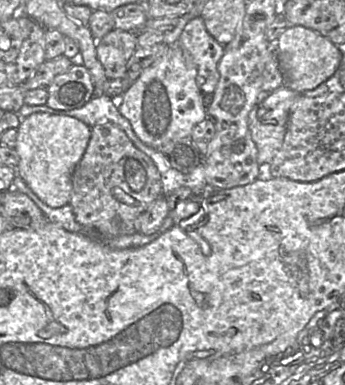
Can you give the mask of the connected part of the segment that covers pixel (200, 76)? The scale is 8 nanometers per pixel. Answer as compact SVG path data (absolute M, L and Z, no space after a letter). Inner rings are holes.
M201 17L190 20L183 29L177 44L187 53L197 70L196 82L204 95L212 95L219 82L219 62L224 46L207 31Z

